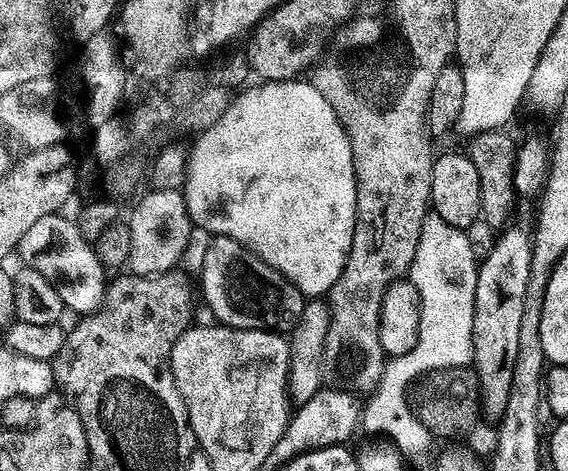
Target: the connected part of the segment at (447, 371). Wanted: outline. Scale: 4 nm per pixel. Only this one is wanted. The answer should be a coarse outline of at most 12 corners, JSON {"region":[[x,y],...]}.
{"region":[[474,367],[432,368],[409,389],[432,437],[467,432],[481,413]]}

